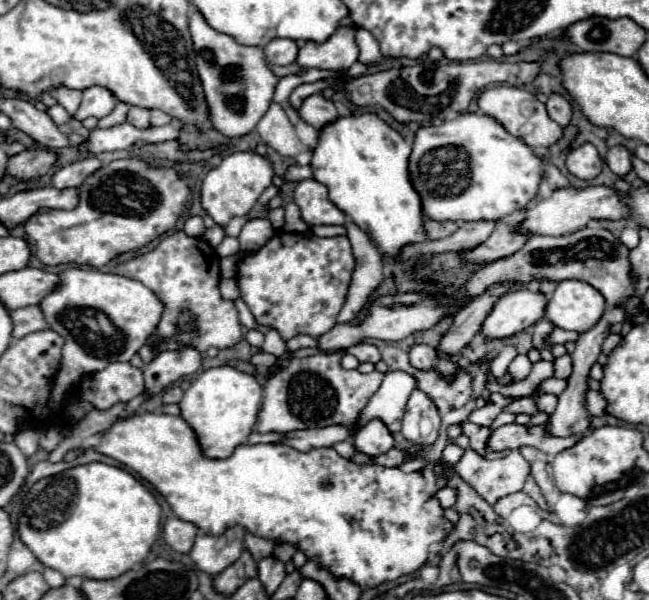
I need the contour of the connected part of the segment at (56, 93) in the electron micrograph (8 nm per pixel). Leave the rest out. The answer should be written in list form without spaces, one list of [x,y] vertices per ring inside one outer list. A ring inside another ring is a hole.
[[[58,88],[58,90],[50,90],[52,98],[58,100],[58,104],[62,104],[66,108],[66,112],[72,116],[76,114],[80,102],[82,102],[82,92],[80,90],[68,90],[68,88]]]

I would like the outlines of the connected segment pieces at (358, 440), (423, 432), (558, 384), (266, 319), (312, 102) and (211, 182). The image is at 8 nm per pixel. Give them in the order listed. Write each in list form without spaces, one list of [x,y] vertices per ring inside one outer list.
[[[374,420],[354,434],[354,446],[358,452],[374,458],[386,454],[394,446],[394,438],[380,420]]]
[[[414,390],[402,422],[402,436],[414,444],[432,444],[438,438],[440,414],[434,402],[422,392]]]
[[[548,378],[544,382],[540,382],[536,386],[536,392],[538,394],[554,394],[554,396],[560,396],[564,390],[566,390],[568,382],[566,380],[560,380],[560,378]]]
[[[276,232],[266,248],[250,254],[250,258],[242,258],[238,264],[238,286],[256,322],[276,328],[284,340],[296,334],[322,336],[336,324],[352,282],[352,270],[354,256],[346,236],[304,238],[300,234]]]
[[[320,92],[308,96],[302,102],[298,112],[300,112],[300,118],[304,122],[308,122],[310,126],[314,126],[316,130],[322,130],[322,126],[326,126],[326,124],[330,124],[338,118],[338,112],[336,112],[334,104],[328,98],[324,98]]]
[[[234,152],[222,160],[220,166],[212,168],[206,178],[202,180],[200,188],[200,204],[208,216],[220,226],[226,228],[228,222],[236,216],[246,216],[254,204],[258,202],[260,194],[272,184],[272,166],[260,154],[250,152]]]

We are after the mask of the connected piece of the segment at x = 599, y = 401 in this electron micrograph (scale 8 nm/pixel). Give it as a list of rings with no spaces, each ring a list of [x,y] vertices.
[[[594,390],[586,392],[586,410],[590,416],[602,416],[604,406],[606,406],[606,400],[598,392],[594,392]]]

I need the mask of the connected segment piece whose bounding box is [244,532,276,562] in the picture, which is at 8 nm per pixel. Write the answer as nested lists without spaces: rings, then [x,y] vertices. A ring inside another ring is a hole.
[[[252,532],[246,534],[246,540],[244,540],[244,542],[246,542],[246,548],[252,552],[252,556],[254,556],[256,562],[262,560],[264,556],[270,556],[272,550],[274,550],[274,546],[276,546],[274,540],[268,540],[268,538],[256,536],[256,534],[252,534]]]

